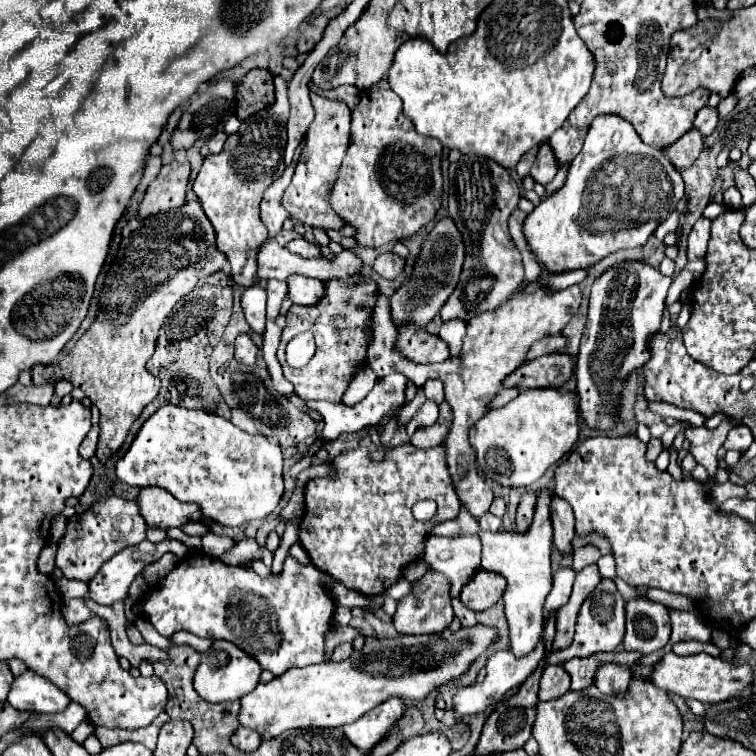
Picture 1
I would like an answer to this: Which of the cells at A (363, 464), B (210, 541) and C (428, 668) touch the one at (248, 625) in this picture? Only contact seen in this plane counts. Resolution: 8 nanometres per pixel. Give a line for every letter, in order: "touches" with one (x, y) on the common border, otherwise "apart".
A: touches (315, 567)
B: touches (210, 555)
C: touches (302, 666)

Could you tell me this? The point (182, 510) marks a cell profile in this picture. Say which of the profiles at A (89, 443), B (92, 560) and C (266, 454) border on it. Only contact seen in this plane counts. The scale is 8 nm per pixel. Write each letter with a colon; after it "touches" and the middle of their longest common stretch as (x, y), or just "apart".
A: apart
B: touches (140, 514)
C: touches (176, 498)

